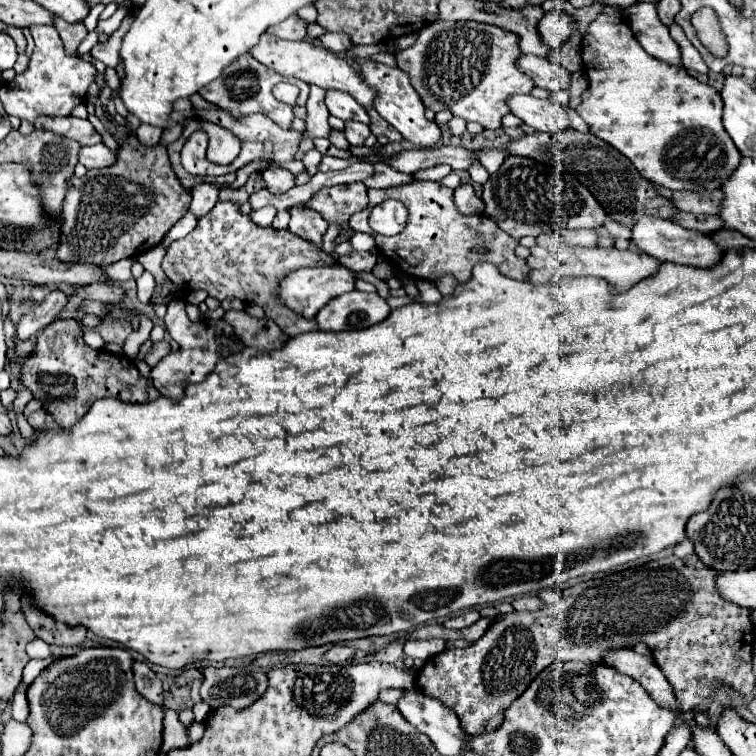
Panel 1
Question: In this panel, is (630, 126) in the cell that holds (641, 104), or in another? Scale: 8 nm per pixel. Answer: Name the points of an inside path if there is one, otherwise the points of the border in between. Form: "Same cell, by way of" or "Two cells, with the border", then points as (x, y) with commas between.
Same cell, by way of (635, 115)

